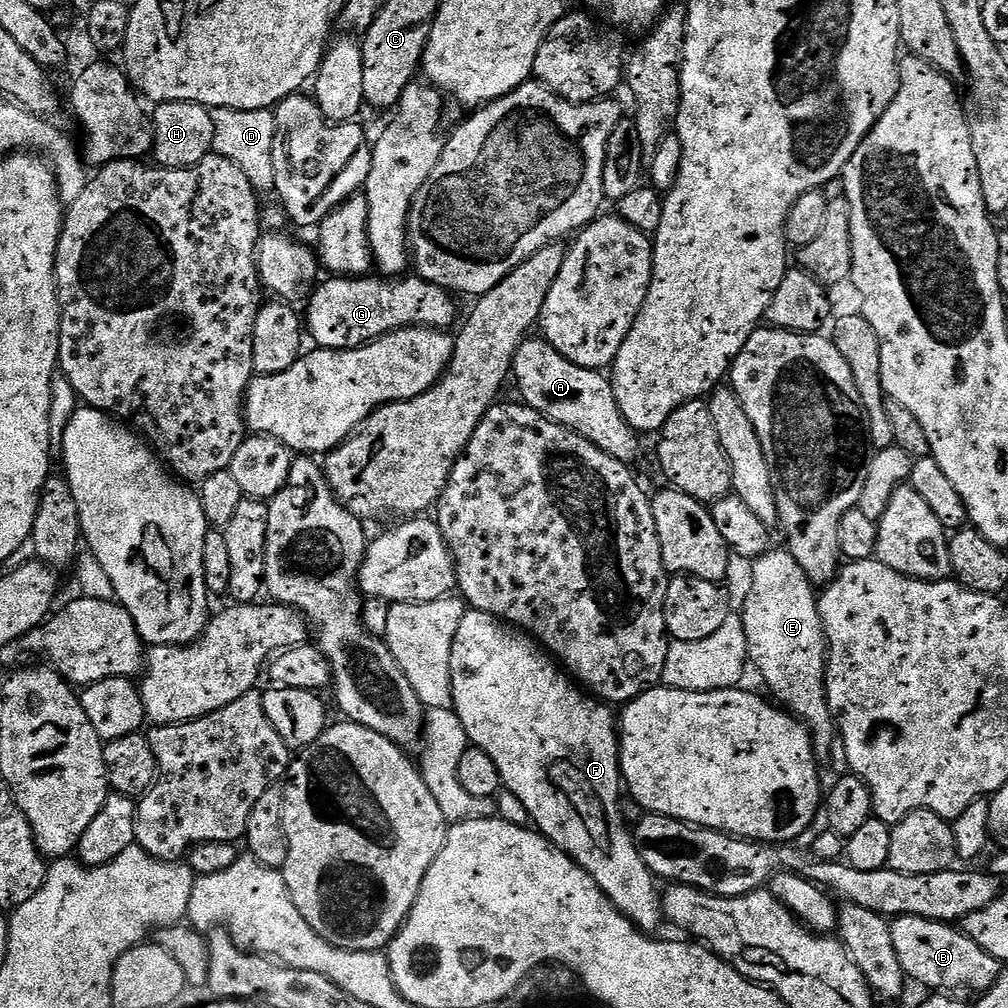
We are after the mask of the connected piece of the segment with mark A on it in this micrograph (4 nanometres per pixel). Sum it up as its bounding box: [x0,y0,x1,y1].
[511,338,641,466]

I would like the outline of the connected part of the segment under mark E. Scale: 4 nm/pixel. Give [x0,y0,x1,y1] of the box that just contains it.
[740,548,838,764]

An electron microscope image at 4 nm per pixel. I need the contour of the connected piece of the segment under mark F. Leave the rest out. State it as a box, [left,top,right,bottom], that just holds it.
[450,610,662,933]

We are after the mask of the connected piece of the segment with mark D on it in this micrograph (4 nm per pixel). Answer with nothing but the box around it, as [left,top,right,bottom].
[211,108,276,194]

